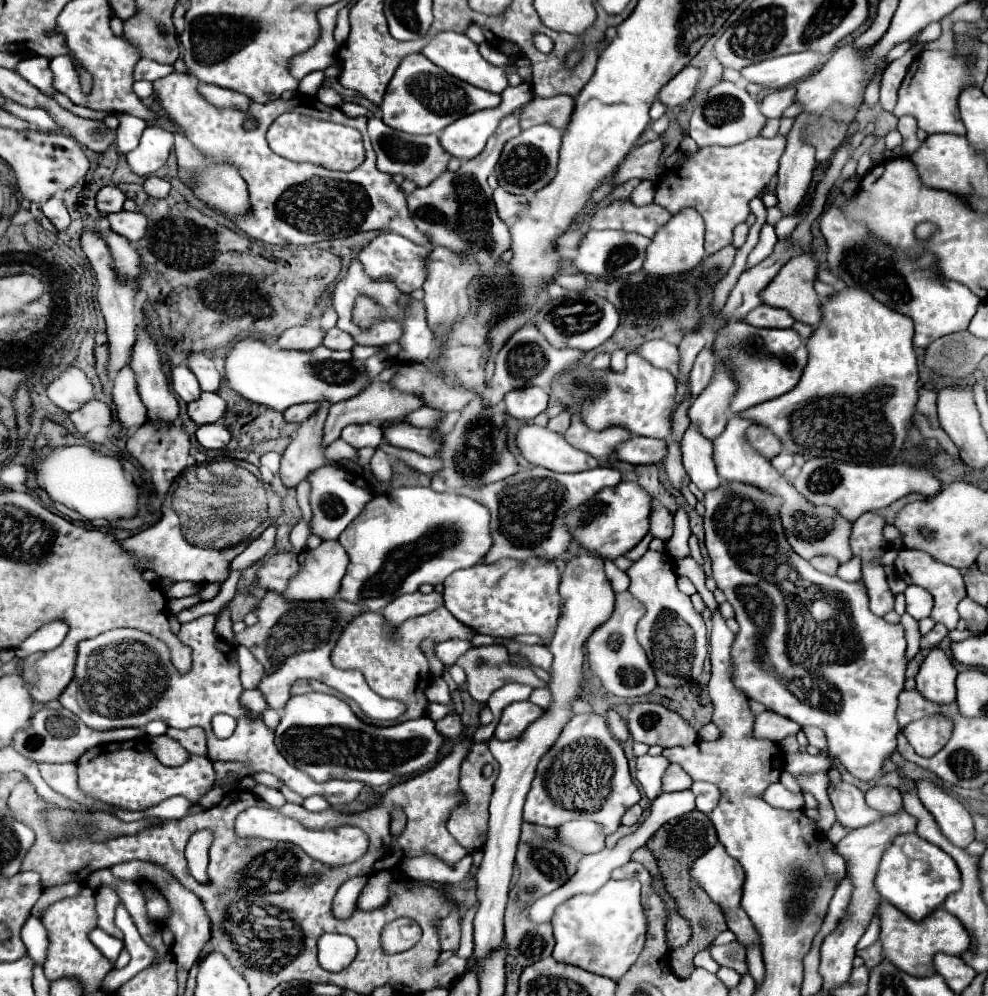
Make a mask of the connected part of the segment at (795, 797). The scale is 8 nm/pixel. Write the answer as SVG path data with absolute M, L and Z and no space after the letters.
M780 782L771 784L765 790L765 800L772 806L786 810L796 810L803 807L803 795L790 792Z

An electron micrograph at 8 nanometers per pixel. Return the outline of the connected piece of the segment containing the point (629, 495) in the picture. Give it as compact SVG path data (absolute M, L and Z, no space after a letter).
M619 482L615 488L603 488L591 502L579 506L567 516L569 532L583 548L603 558L617 558L631 550L649 532L649 514L653 498L637 482Z

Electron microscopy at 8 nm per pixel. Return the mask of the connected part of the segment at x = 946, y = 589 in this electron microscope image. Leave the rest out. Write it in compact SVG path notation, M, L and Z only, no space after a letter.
M901 550L899 558L895 560L895 570L897 570L897 576L905 584L915 584L915 586L921 586L931 592L931 596L935 600L935 608L931 612L933 622L941 622L949 630L953 630L957 626L957 620L959 620L957 604L967 596L963 576L957 568L953 568L949 564L943 564L943 562L935 560L933 556L929 556L925 552L919 552L919 550Z

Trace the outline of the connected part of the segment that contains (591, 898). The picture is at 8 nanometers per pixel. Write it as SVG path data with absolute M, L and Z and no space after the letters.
M609 880L595 894L579 894L557 906L551 922L557 940L553 958L619 980L639 958L645 944L649 922L639 890L637 880Z

